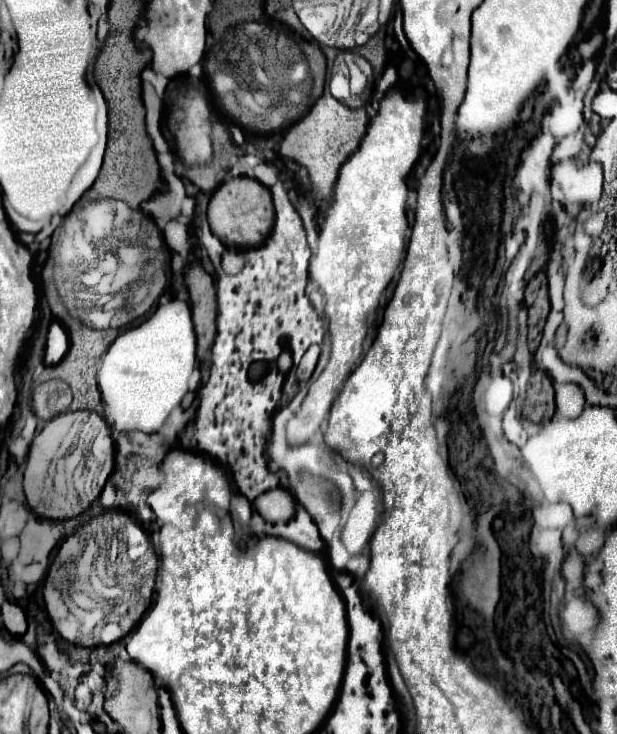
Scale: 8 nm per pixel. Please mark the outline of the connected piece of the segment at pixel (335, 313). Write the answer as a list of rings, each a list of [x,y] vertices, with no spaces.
[[[398,89],[390,91],[380,103],[378,115],[370,121],[360,149],[340,169],[334,199],[326,219],[320,223],[318,251],[310,259],[310,279],[320,285],[320,293],[326,299],[324,313],[330,319],[332,353],[322,375],[310,385],[300,411],[288,421],[290,443],[312,439],[314,431],[326,421],[344,379],[360,361],[366,317],[376,311],[378,299],[388,287],[404,251],[404,233],[408,229],[406,175],[420,157],[424,117],[426,101],[422,97],[408,99]]]

